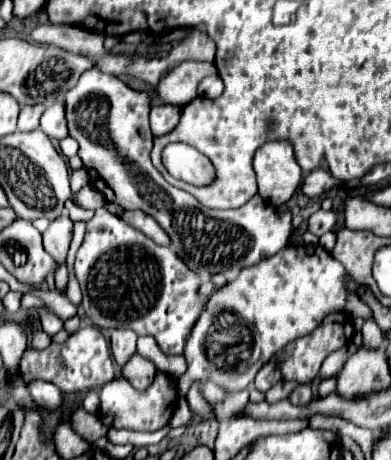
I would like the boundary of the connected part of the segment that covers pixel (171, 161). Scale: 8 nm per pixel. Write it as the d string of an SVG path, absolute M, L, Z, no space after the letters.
M171 143L163 150L163 165L167 171L193 185L205 185L213 179L213 165L198 150L185 143Z

